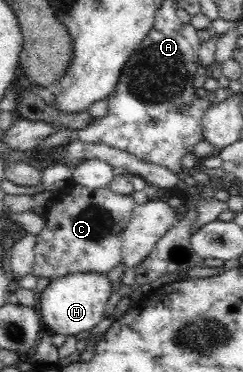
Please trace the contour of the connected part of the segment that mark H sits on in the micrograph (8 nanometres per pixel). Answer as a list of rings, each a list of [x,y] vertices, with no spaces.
[[[71,272],[67,276],[53,279],[39,295],[37,310],[43,325],[46,329],[51,328],[66,336],[87,335],[103,319],[112,288],[108,272]]]

